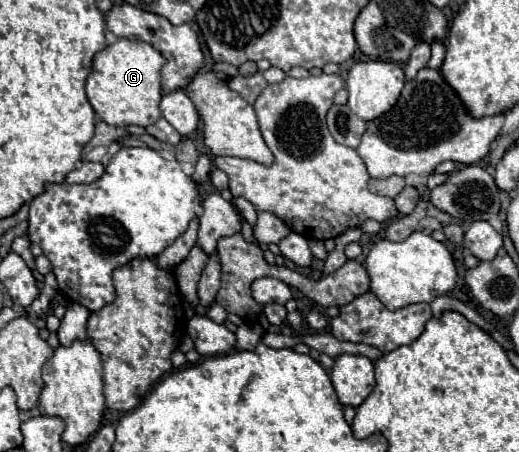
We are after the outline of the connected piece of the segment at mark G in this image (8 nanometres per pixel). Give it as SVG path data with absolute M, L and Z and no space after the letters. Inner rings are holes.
M118 39L108 45L104 51L94 55L92 73L86 81L86 95L97 118L108 125L142 125L148 127L156 123L162 113L158 103L162 99L160 87L160 67L164 65L164 57L152 45L142 41Z

